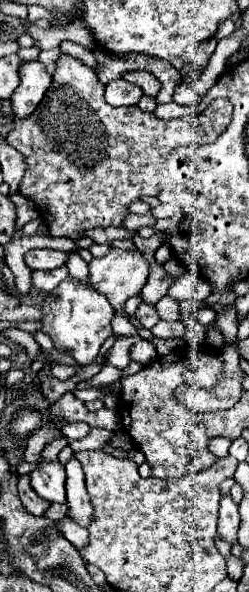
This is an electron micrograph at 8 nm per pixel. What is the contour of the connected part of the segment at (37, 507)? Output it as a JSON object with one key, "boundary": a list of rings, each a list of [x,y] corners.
{"boundary":[[[21,475],[21,479],[19,479],[19,497],[21,497],[21,501],[23,501],[23,507],[25,507],[29,513],[33,513],[33,515],[41,515],[41,513],[51,505],[51,503],[45,503],[45,499],[41,499],[41,497],[33,491],[29,475]]]}

